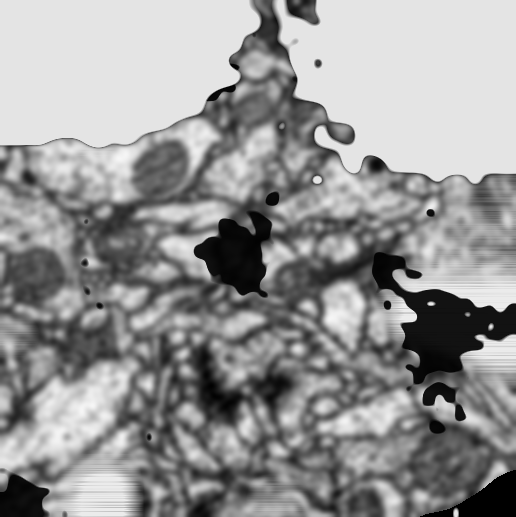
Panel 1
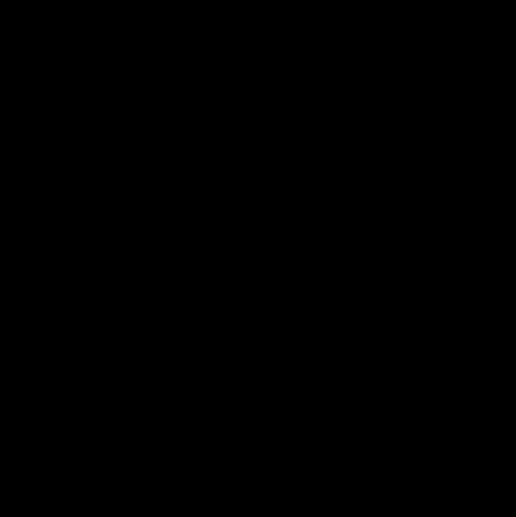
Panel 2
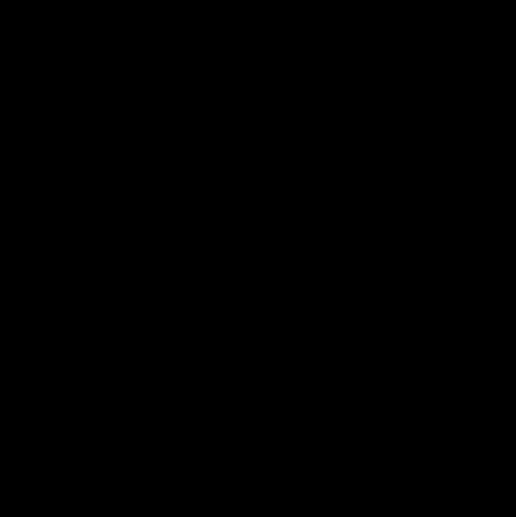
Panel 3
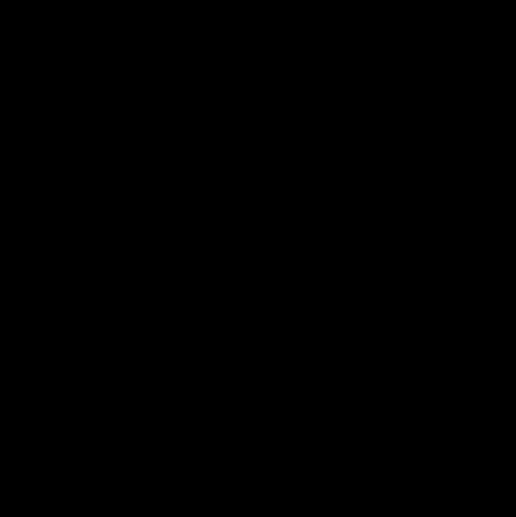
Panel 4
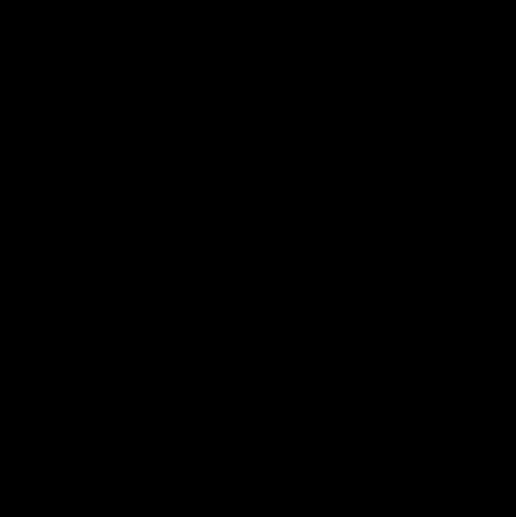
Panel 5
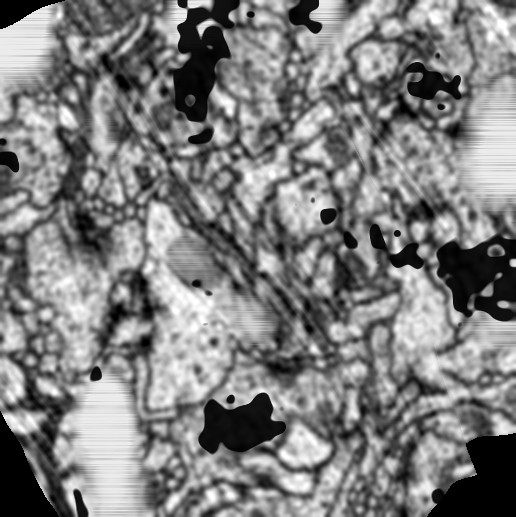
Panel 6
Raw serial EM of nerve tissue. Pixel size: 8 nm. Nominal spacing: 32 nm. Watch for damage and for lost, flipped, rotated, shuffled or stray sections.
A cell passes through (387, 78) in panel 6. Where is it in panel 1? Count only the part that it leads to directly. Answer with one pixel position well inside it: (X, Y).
(342, 303)

